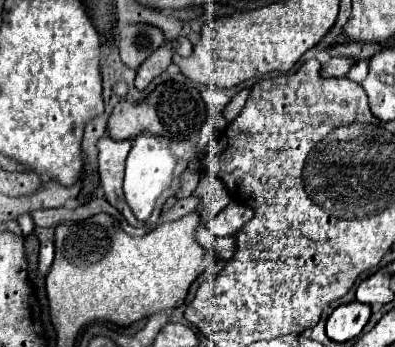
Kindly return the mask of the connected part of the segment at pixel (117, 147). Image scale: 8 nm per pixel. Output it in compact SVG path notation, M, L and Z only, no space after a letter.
M109 137L99 139L99 175L101 175L101 187L105 193L105 199L123 213L129 225L141 227L144 222L135 219L131 207L127 207L127 201L123 199L123 171L125 171L125 159L131 149L131 141L113 141Z

